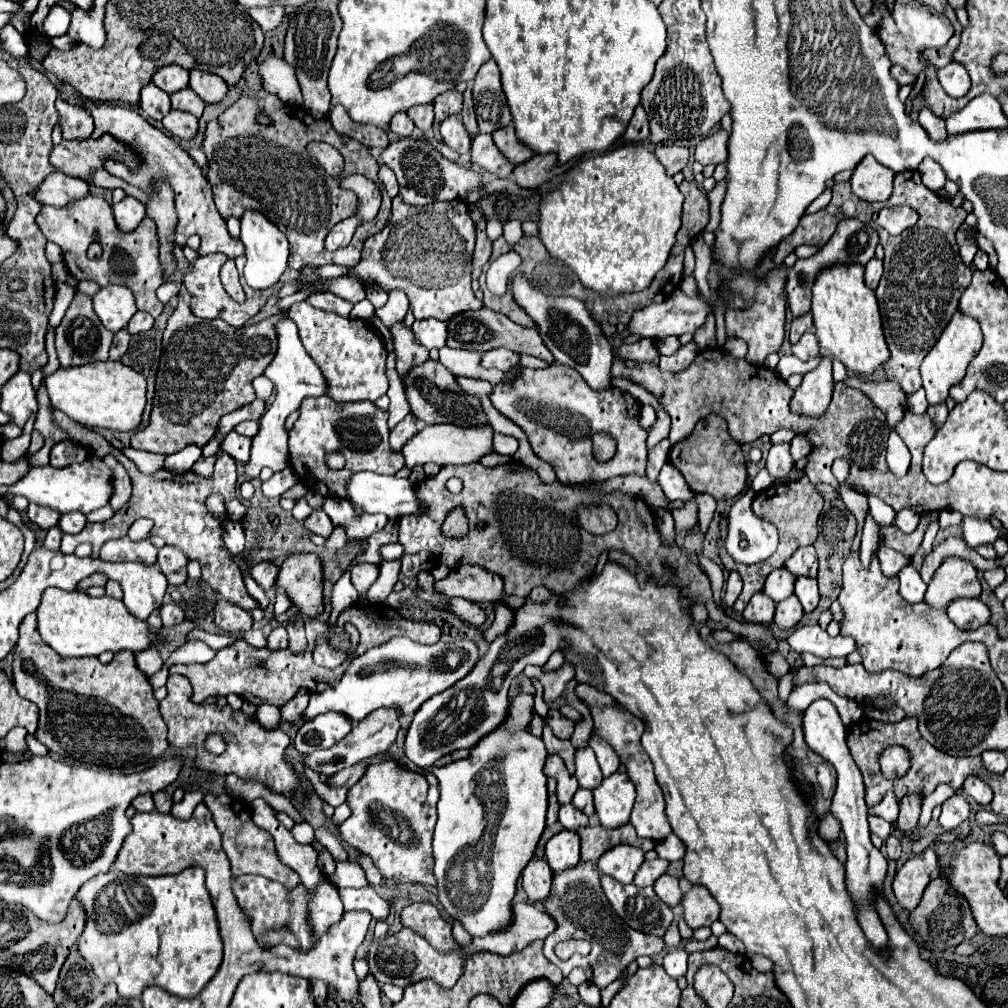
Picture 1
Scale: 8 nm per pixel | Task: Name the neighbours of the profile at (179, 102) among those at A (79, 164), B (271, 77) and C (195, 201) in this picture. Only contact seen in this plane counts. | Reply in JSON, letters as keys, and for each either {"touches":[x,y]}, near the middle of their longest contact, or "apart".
{"A":"apart","B":"apart","C":"apart"}

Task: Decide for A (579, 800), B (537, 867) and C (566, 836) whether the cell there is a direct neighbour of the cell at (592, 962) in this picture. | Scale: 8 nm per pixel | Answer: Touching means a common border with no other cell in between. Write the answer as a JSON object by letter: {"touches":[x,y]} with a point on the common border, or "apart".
{"A":"apart","B":{"touches":[550,888]},"C":{"touches":[567,868]}}

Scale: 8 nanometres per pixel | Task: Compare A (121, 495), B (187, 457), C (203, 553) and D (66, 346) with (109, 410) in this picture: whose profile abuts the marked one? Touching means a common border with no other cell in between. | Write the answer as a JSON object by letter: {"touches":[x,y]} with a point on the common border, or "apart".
{"A":"apart","B":"apart","C":{"touches":[70,418]},"D":{"touches":[84,364]}}

